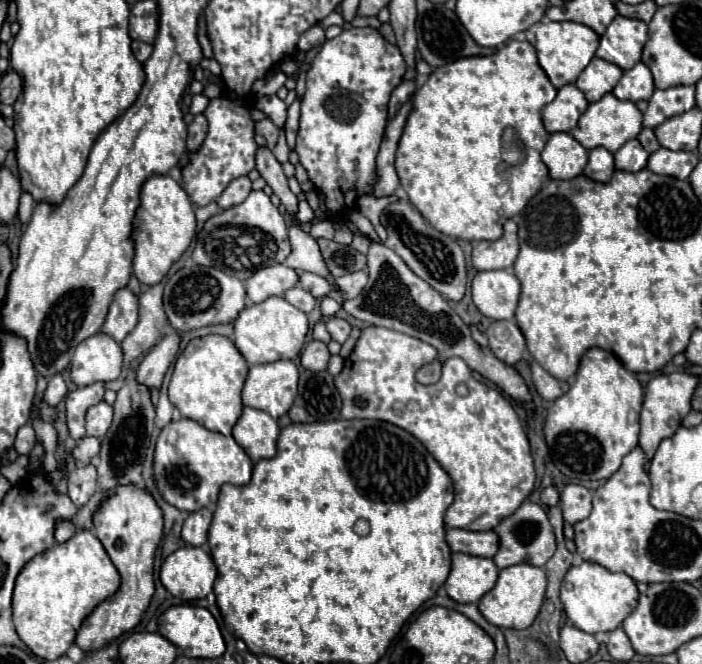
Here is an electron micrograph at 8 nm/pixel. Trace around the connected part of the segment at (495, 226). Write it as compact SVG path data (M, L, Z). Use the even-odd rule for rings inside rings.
M510 40L510 42L508 42L508 44L506 44L506 46L502 46L502 48L500 48L500 50L496 50L496 52L494 52L494 54L490 54L490 56L468 56L468 58L460 58L460 60L454 60L454 62L448 62L448 64L446 64L446 66L440 66L440 68L436 68L436 70L434 70L434 72L432 72L432 74L430 74L430 76L428 76L428 80L426 80L426 82L424 82L424 84L422 84L422 88L420 88L420 90L416 90L416 94L414 94L414 98L412 98L412 110L410 110L410 116L408 116L408 120L406 120L406 126L404 126L404 134L402 134L402 138L400 138L400 144L398 144L398 150L396 150L396 172L398 172L398 176L400 176L400 184L402 184L402 188L404 188L404 190L406 190L406 194L408 194L408 198L410 198L410 202L412 202L412 204L414 204L414 206L416 206L416 210L418 210L418 212L420 212L420 214L422 214L422 216L424 216L424 218L426 218L426 220L428 220L428 222L430 222L430 224L432 224L432 226L434 226L434 228L436 228L436 230L440 230L440 232L442 232L442 234L450 234L450 236L452 236L452 238L462 238L462 240L468 240L468 242L476 242L476 240L498 240L498 238L500 238L500 236L502 236L502 224L504 224L504 222L506 222L506 220L508 220L508 218L512 218L512 216L514 216L514 214L518 214L518 212L522 212L522 210L524 210L524 206L526 206L526 204L528 204L528 202L530 202L530 198L532 198L532 196L534 196L534 194L536 194L536 192L538 192L538 190L540 190L540 188L542 188L542 184L544 184L544 180L546 180L546 178L548 178L548 168L546 168L546 166L544 166L544 162L542 162L542 160L541 160L541 156L540 156L540 155L541 155L541 152L542 152L542 150L544 150L544 146L546 146L546 142L548 142L548 136L550 136L550 134L548 134L548 132L546 132L546 130L544 130L544 126L542 126L542 108L544 108L544 106L546 106L546 104L550 104L550 102L552 102L552 100L554 100L554 96L556 96L556 88L554 88L554 86L552 86L552 84L550 84L550 80L548 80L548 76L546 76L546 72L544 72L544 70L542 70L542 68L540 68L540 64L538 64L538 58L536 58L536 50L534 50L534 46L532 46L532 44L530 44L530 42L526 42L526 40ZM501 166L510 166L510 168L508 168L508 180L506 180L506 178L504 178L504 176L503 176L503 173L504 173L504 172L503 172L503 169L502 169L502 167L501 167ZM504 180L506 180L506 182L508 182L508 190L496 190L496 186L498 186L498 184L502 184L502 182L504 182Z

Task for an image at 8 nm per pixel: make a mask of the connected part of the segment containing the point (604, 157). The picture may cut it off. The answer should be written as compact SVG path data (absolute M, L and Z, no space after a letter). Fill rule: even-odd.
M606 148L590 150L590 160L584 168L584 176L596 182L608 182L614 174L614 156Z

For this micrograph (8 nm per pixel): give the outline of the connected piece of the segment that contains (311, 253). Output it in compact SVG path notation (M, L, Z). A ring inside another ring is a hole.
M290 222L290 244L292 244L292 252L290 256L284 260L286 266L294 268L294 270L302 270L302 272L314 272L318 276L324 276L324 278L332 278L322 256L320 256L320 250L318 250L318 244L316 240L302 232L298 228L298 222Z

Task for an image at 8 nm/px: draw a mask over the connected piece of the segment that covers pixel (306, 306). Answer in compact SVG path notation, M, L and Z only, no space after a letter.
M294 286L294 288L290 288L286 294L284 294L284 298L292 304L292 306L296 306L298 310L302 310L302 312L310 312L314 306L316 306L316 300L314 300L314 296L310 294L310 292L306 292L306 290L302 290L300 286Z

